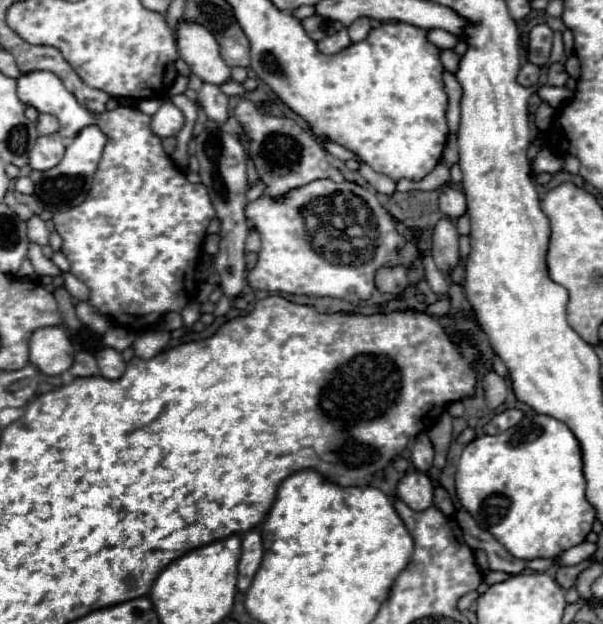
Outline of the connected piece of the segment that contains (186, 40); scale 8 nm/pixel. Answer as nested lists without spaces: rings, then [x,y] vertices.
[[[179,19],[175,27],[175,39],[181,59],[199,79],[205,83],[221,85],[231,77],[231,67],[221,59],[219,43],[207,27]]]

